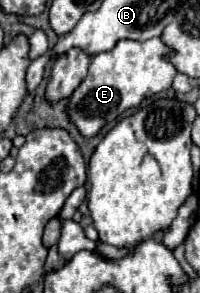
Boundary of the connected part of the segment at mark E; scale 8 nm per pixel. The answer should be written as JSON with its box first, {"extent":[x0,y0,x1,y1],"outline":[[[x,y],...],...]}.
{"extent":[70,38,178,138],"outline":[[[160,38],[146,42],[120,40],[110,52],[94,56],[88,76],[70,96],[70,118],[80,134],[88,138],[96,136],[104,124],[114,122],[124,110],[136,108],[144,98],[168,90],[178,74],[168,56],[172,56],[172,50]]]}

